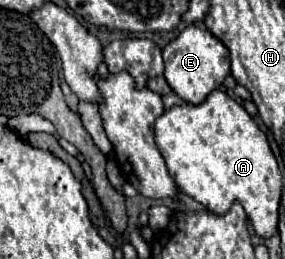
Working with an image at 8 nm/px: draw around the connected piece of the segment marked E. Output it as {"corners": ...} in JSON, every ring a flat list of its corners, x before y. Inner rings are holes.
{"corners":[[186,26,170,44,162,50,164,56,164,76,170,84,170,88,190,104,200,104,210,90,214,90,214,84,222,84,224,78,230,74,230,60,228,60,228,48,212,36,212,32,200,28,200,26]]}

